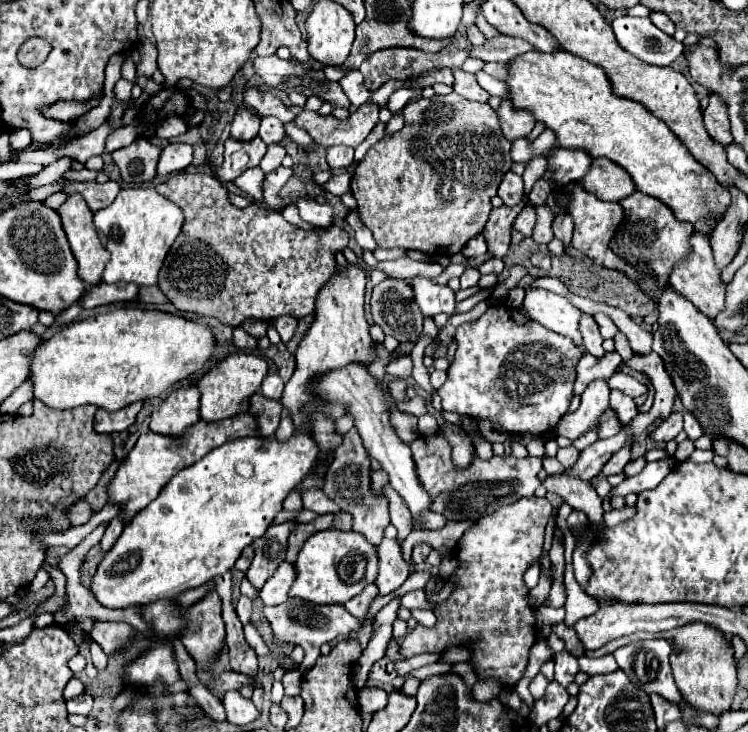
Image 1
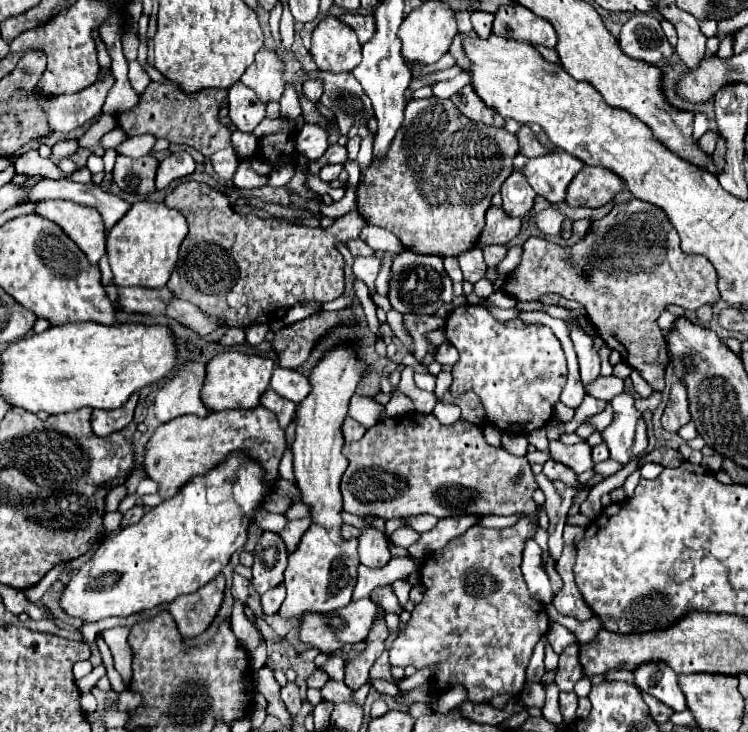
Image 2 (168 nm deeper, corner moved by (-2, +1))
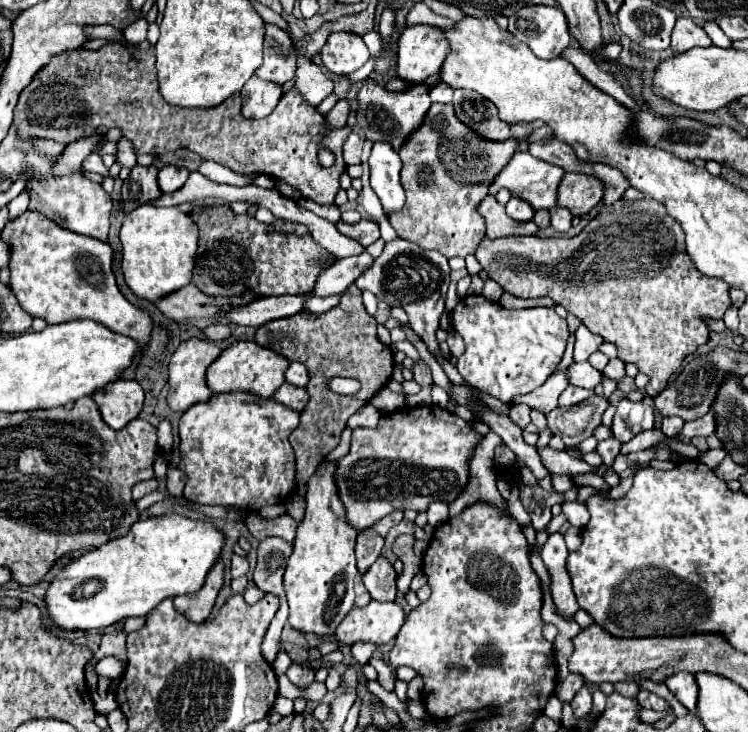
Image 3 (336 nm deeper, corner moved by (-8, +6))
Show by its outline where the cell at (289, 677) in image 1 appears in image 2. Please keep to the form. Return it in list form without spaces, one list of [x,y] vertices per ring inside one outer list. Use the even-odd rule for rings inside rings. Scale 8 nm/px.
[[[288,683],[280,689],[280,695],[282,695],[282,701],[286,705],[286,709],[290,711],[290,715],[296,715],[300,711],[300,695],[298,695],[298,685],[296,683]]]

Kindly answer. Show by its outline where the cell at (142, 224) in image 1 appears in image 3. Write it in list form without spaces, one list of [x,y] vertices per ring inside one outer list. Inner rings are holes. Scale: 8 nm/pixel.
[[[150,204],[138,206],[124,216],[120,242],[124,280],[138,298],[156,302],[158,298],[182,288],[184,284],[190,284],[198,228],[180,208],[156,208]]]

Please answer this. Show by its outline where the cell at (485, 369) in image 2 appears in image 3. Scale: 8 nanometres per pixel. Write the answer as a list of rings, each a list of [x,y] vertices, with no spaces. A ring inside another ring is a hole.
[[[474,294],[458,300],[452,326],[466,344],[466,352],[456,362],[458,372],[468,384],[504,404],[514,404],[516,396],[542,386],[562,362],[568,344],[566,320],[552,308],[506,310],[498,302]]]

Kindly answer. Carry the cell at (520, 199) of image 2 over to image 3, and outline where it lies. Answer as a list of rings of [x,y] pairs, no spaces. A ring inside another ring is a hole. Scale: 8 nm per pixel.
[[[512,196],[510,202],[506,204],[506,212],[510,218],[518,220],[518,222],[526,222],[526,220],[532,220],[534,216],[534,210],[532,206],[526,202],[526,200],[520,200],[518,196]]]

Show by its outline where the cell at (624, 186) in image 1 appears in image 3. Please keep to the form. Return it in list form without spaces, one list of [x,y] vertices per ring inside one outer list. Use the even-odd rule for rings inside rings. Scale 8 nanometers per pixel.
[[[564,174],[564,184],[560,184],[558,206],[568,208],[574,216],[590,212],[602,202],[604,182],[588,174]]]

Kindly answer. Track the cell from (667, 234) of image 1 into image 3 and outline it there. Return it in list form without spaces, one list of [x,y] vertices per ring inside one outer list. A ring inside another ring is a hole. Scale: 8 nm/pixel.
[[[644,198],[638,202],[622,204],[626,212],[616,212],[620,202],[612,208],[602,208],[602,212],[592,218],[586,228],[574,238],[540,238],[540,236],[508,236],[508,238],[484,238],[476,250],[476,258],[492,280],[496,280],[506,292],[518,298],[552,298],[562,304],[570,314],[578,316],[582,324],[600,334],[606,342],[616,344],[618,358],[636,364],[650,382],[646,386],[648,396],[658,396],[670,376],[680,368],[682,360],[692,354],[700,344],[708,340],[708,326],[700,320],[702,316],[722,318],[732,306],[730,286],[724,280],[704,276],[684,246],[684,230],[666,212],[664,204]],[[644,228],[646,236],[632,238],[632,232]]]

